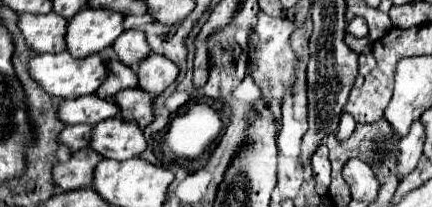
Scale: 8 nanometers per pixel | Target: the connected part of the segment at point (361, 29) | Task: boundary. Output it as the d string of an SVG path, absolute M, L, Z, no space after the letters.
M355 17L347 24L346 34L362 38L368 35L368 32L368 25L363 17Z

